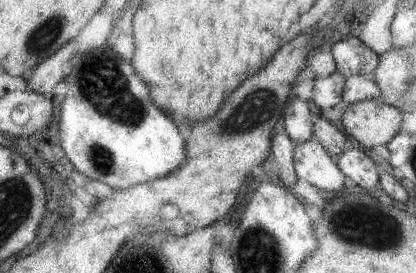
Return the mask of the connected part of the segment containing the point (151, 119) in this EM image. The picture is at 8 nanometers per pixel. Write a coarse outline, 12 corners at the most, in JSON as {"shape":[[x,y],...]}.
{"shape":[[110,46],[76,56],[58,142],[126,190],[184,162],[184,139]]}

